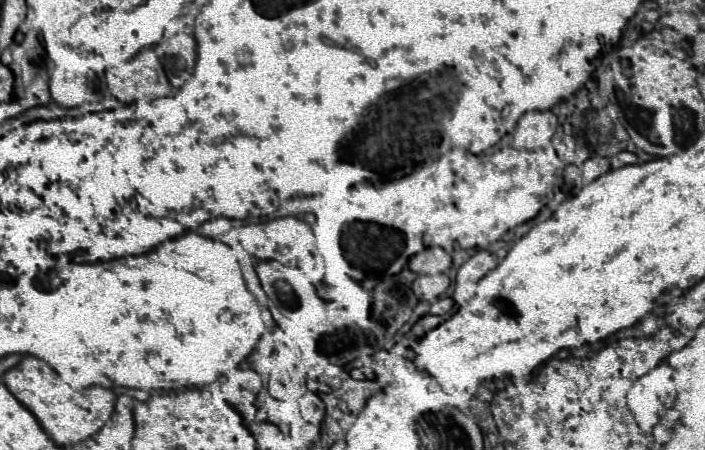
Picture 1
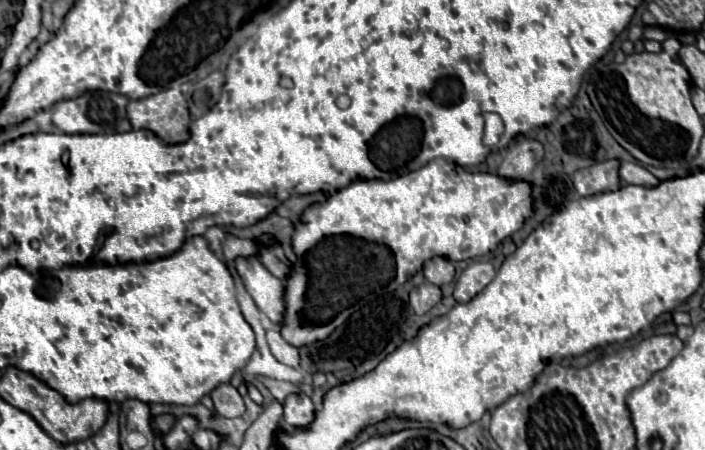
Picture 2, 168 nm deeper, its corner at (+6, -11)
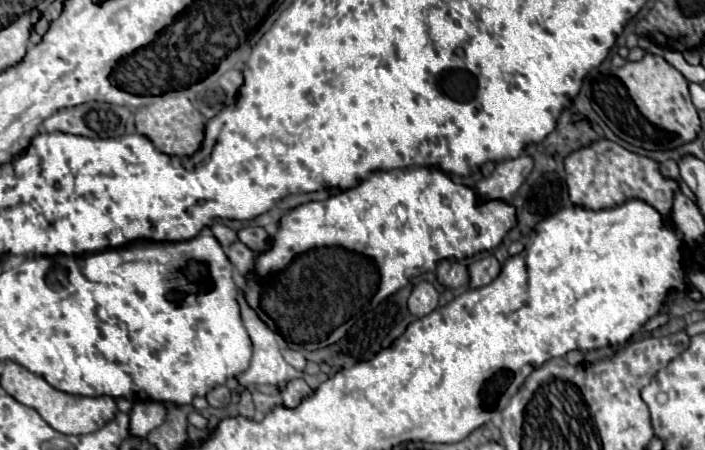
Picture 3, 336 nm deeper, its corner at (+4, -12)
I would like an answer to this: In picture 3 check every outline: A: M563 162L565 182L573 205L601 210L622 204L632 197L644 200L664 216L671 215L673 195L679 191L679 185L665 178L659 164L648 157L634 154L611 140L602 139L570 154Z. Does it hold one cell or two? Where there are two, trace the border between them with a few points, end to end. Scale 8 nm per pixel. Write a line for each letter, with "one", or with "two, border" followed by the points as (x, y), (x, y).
A: one

